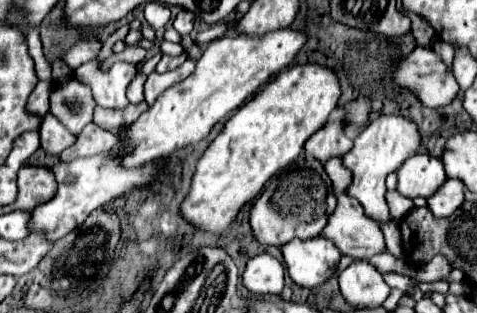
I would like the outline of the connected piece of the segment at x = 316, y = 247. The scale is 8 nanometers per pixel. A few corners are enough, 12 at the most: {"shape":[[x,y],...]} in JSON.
{"shape":[[324,235],[282,245],[296,285],[334,275],[340,251]]}

